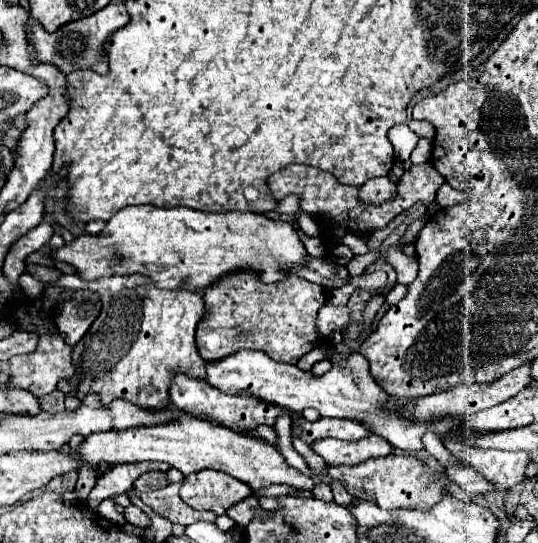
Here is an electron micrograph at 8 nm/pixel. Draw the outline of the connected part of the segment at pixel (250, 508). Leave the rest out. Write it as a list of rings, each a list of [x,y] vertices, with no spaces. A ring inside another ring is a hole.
[[[250,495],[248,499],[232,505],[232,509],[226,511],[228,517],[232,517],[240,527],[246,527],[254,517],[264,517],[264,511],[258,505],[258,499],[254,495]]]

